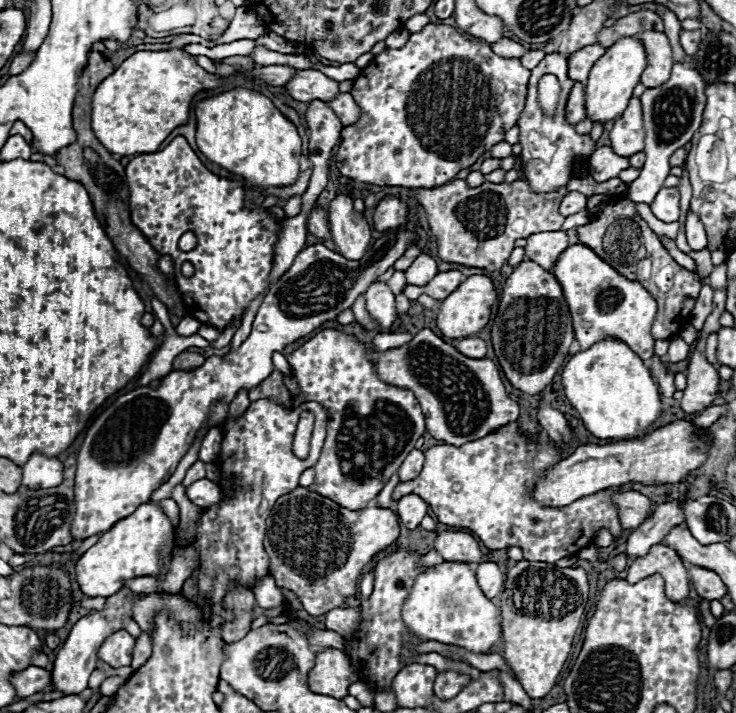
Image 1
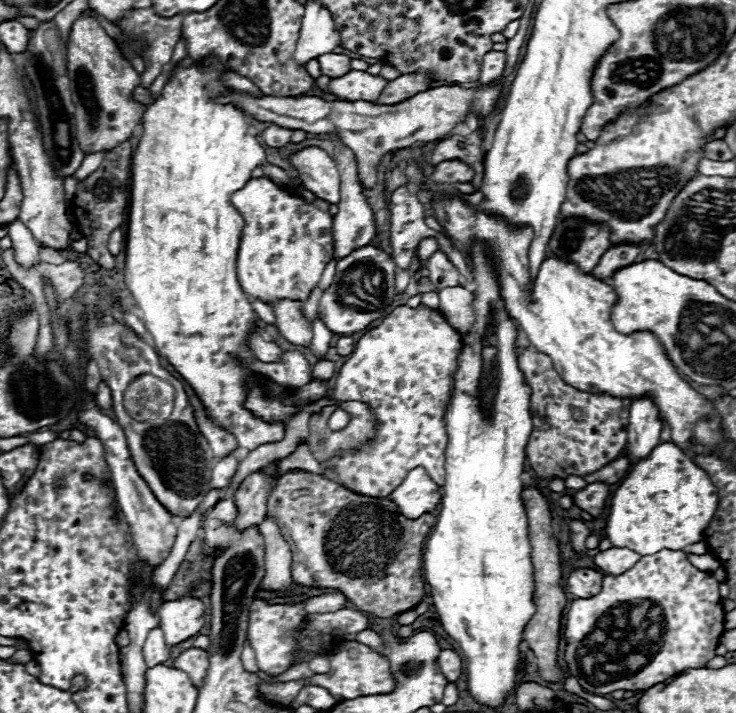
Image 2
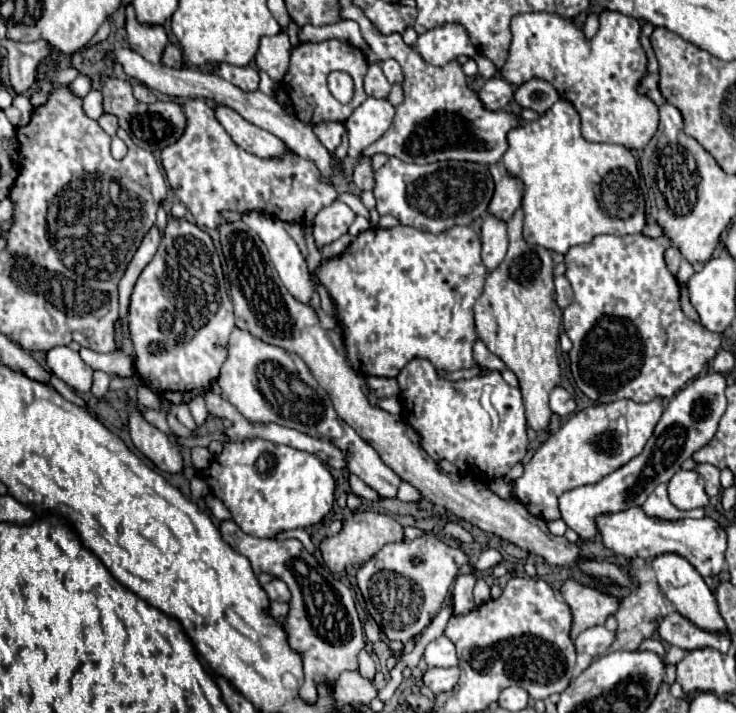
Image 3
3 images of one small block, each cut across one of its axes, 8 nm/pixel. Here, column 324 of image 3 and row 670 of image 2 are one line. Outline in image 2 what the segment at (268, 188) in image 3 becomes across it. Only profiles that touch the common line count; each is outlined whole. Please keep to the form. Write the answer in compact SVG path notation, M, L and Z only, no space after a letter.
M190 648L190 650L182 652L174 660L174 668L186 672L190 676L190 680L194 682L194 686L200 686L202 684L208 666L210 666L208 652L206 650L200 650L200 648Z

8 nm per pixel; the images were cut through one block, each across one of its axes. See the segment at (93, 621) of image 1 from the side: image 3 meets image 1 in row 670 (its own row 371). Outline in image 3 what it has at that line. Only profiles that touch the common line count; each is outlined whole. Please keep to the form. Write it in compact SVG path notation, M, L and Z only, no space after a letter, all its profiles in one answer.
M54 346L46 352L46 364L54 376L64 380L70 388L78 392L90 392L92 368L82 362L80 354L68 346Z

